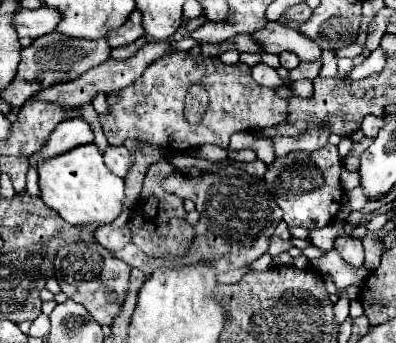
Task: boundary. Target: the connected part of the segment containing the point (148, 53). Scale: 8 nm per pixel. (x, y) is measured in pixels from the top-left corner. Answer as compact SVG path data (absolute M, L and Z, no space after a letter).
M167 40L167 42L147 42L147 44L145 44L143 48L139 48L137 54L131 56L129 60L119 62L119 60L109 58L105 64L101 64L101 66L97 66L97 68L85 72L81 78L77 78L77 80L73 80L73 82L65 82L65 84L51 86L51 88L47 88L47 90L41 90L41 92L37 92L33 98L39 98L39 100L43 100L43 102L47 102L47 104L73 106L73 108L79 108L79 106L83 106L83 104L91 104L97 94L105 94L105 96L107 96L107 94L111 94L111 92L115 92L115 90L123 90L125 86L129 86L129 84L133 84L137 78L141 78L141 74L145 72L145 68L147 68L149 64L153 64L157 58L169 54L169 50L167 50L169 42L171 42L171 40Z

